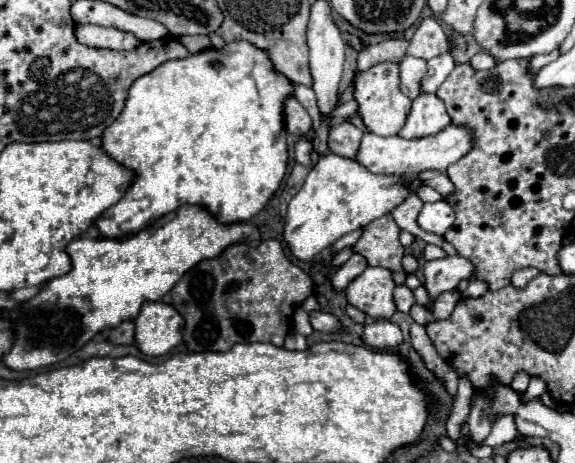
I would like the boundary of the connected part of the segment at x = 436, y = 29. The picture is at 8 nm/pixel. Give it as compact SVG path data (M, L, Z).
M429 16L429 18L423 18L419 28L415 30L411 44L407 48L407 54L419 56L423 60L431 60L447 50L449 50L449 38L441 22L435 16Z

